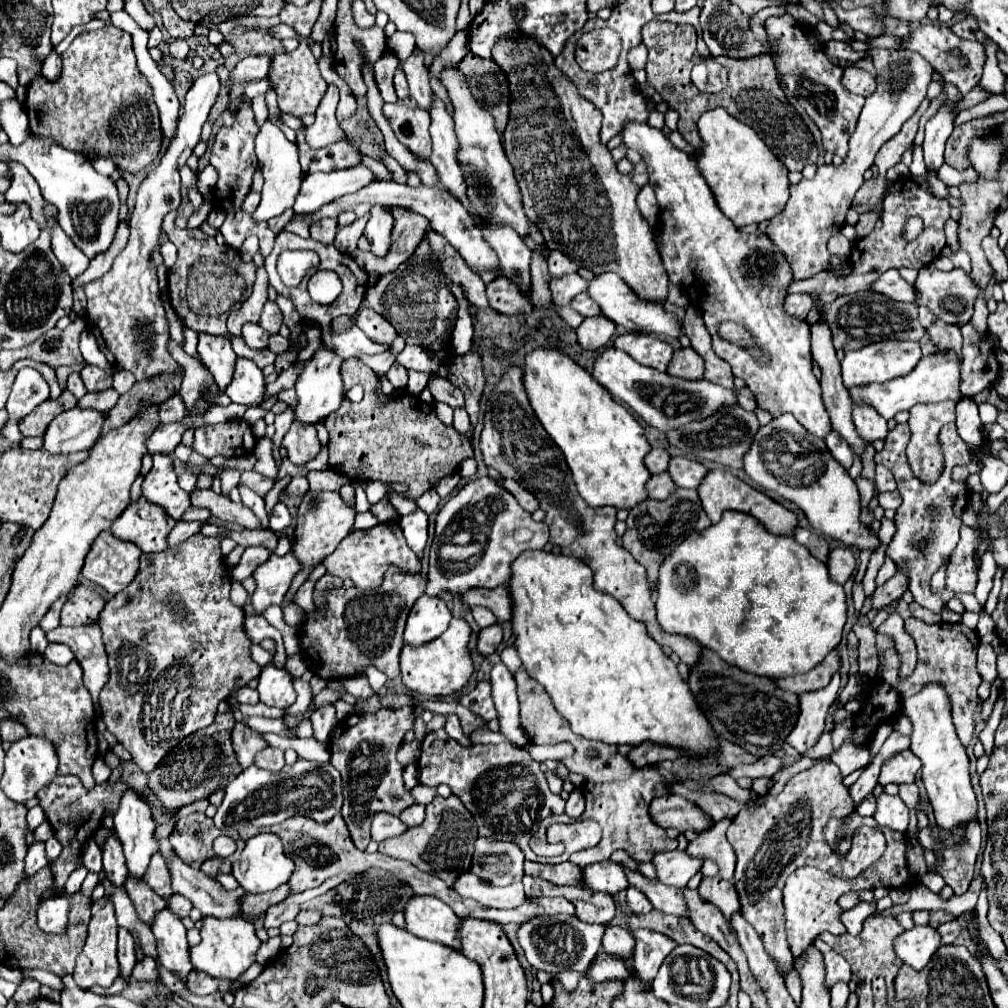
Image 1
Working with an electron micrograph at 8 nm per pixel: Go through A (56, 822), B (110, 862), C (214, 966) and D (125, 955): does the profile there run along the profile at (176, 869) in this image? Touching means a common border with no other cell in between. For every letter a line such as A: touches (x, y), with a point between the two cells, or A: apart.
A: apart
B: apart
C: touches (223, 918)
D: apart

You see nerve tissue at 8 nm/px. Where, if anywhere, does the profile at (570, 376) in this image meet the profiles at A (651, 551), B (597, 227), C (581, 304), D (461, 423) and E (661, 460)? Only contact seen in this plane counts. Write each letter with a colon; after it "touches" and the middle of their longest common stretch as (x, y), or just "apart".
A: touches (638, 503)
B: apart
C: apart
D: apart
E: touches (646, 465)

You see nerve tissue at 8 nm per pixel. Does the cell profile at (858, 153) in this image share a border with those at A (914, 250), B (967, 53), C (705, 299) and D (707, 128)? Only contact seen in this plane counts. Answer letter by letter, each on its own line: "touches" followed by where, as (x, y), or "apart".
A: touches (810, 277)
B: touches (921, 55)
C: touches (781, 253)
D: touches (785, 205)

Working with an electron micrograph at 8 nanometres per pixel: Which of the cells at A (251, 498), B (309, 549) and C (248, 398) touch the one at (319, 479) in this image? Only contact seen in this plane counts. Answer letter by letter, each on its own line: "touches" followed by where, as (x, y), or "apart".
A: apart
B: touches (324, 490)
C: apart

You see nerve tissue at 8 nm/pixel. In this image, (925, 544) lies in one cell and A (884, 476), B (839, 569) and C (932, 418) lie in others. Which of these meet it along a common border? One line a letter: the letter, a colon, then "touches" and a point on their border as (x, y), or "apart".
A: touches (890, 472)
B: apart
C: touches (940, 448)

